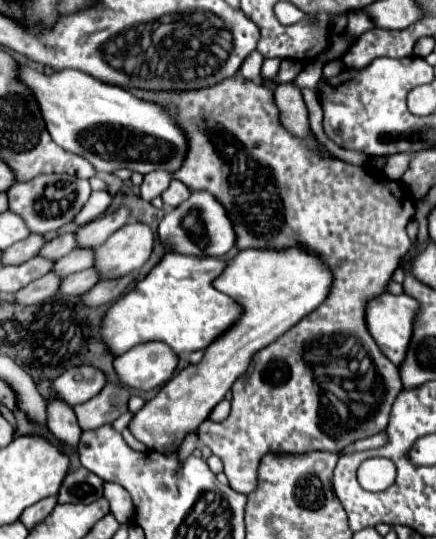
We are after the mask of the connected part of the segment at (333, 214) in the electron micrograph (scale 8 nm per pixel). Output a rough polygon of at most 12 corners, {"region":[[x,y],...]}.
{"region":[[242,76],[176,98],[174,176],[326,300],[202,422],[230,488],[340,452],[402,390],[366,330],[412,244],[400,180],[320,158]]}

